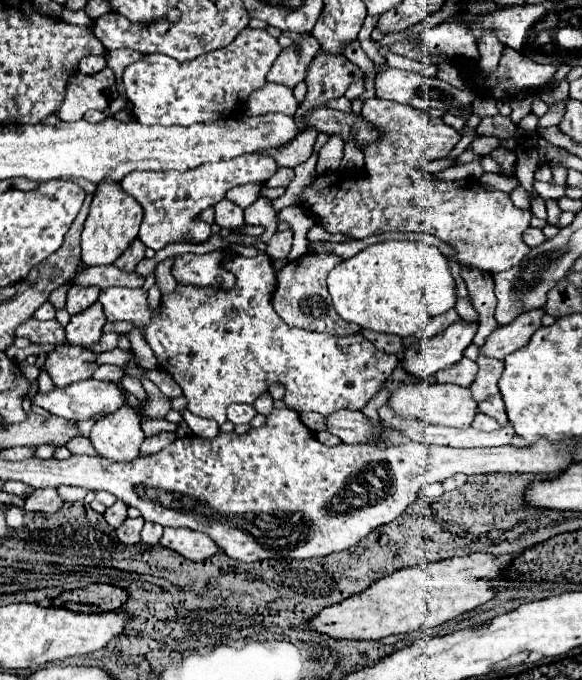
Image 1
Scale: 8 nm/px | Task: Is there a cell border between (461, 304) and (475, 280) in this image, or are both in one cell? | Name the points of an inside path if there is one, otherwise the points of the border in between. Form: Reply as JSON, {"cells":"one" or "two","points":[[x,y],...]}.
{"cells":"two","points":[[469,298],[472,300],[472,303],[474,304],[476,311],[478,311],[479,313],[478,324]]}

